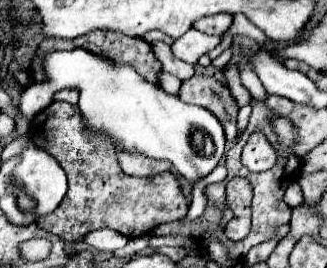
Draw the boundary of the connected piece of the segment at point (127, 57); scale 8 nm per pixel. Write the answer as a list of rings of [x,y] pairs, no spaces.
[[[93,30],[89,34],[83,34],[79,38],[73,38],[73,40],[61,40],[61,38],[45,38],[35,56],[33,56],[33,62],[31,62],[31,72],[33,72],[33,80],[41,82],[45,78],[45,72],[43,72],[43,54],[49,54],[53,50],[73,50],[73,48],[83,48],[87,52],[93,52],[97,56],[103,56],[115,64],[129,64],[131,68],[135,68],[147,82],[151,84],[159,84],[159,74],[161,74],[161,62],[155,58],[153,54],[153,48],[151,44],[147,44],[143,38],[131,38],[131,36],[125,36],[125,34],[117,34],[113,30]]]

